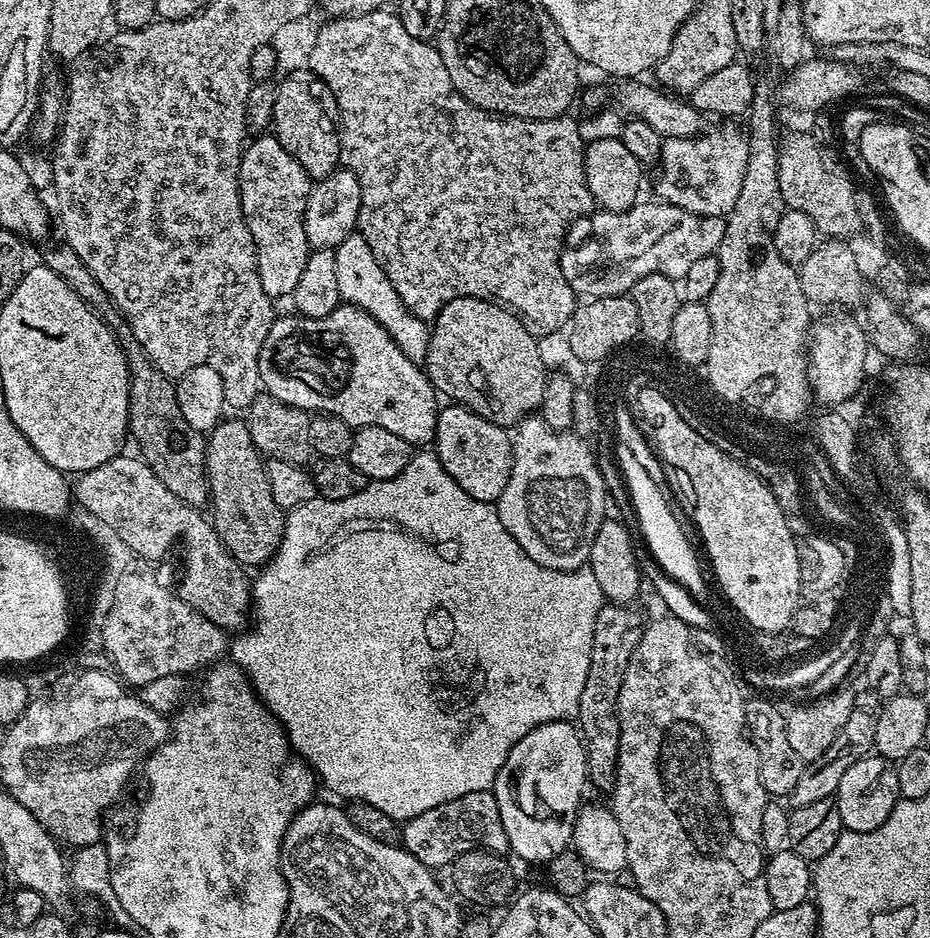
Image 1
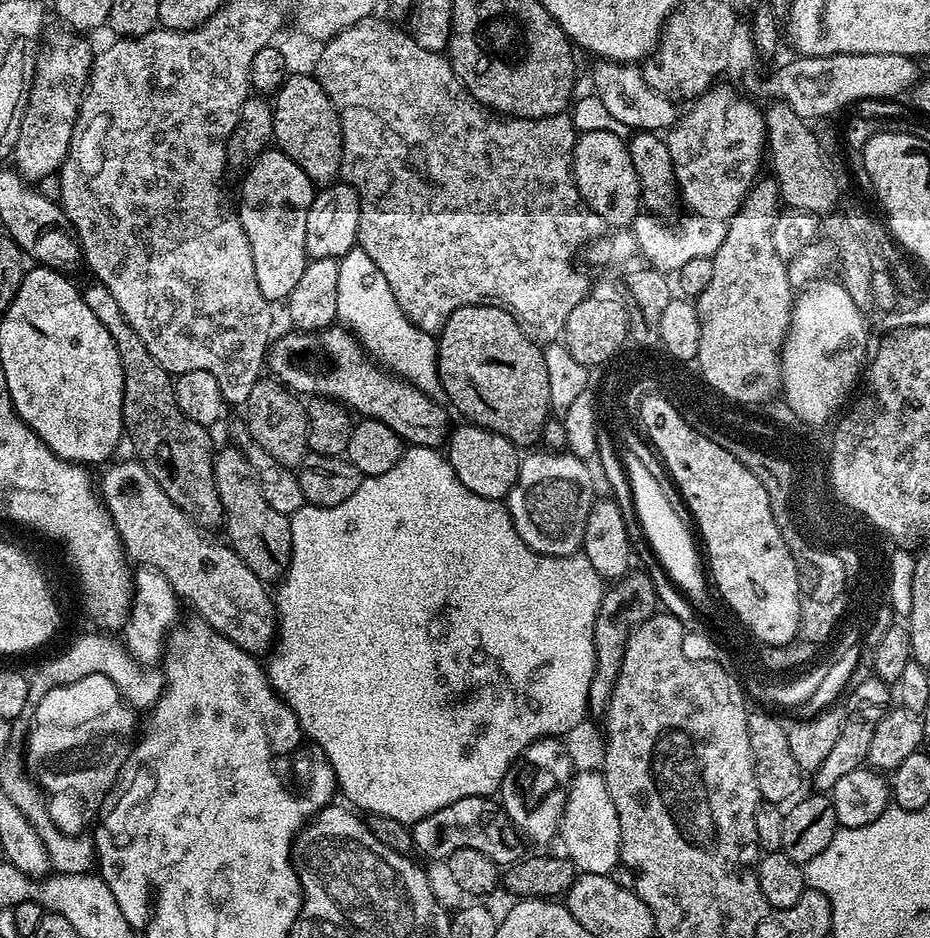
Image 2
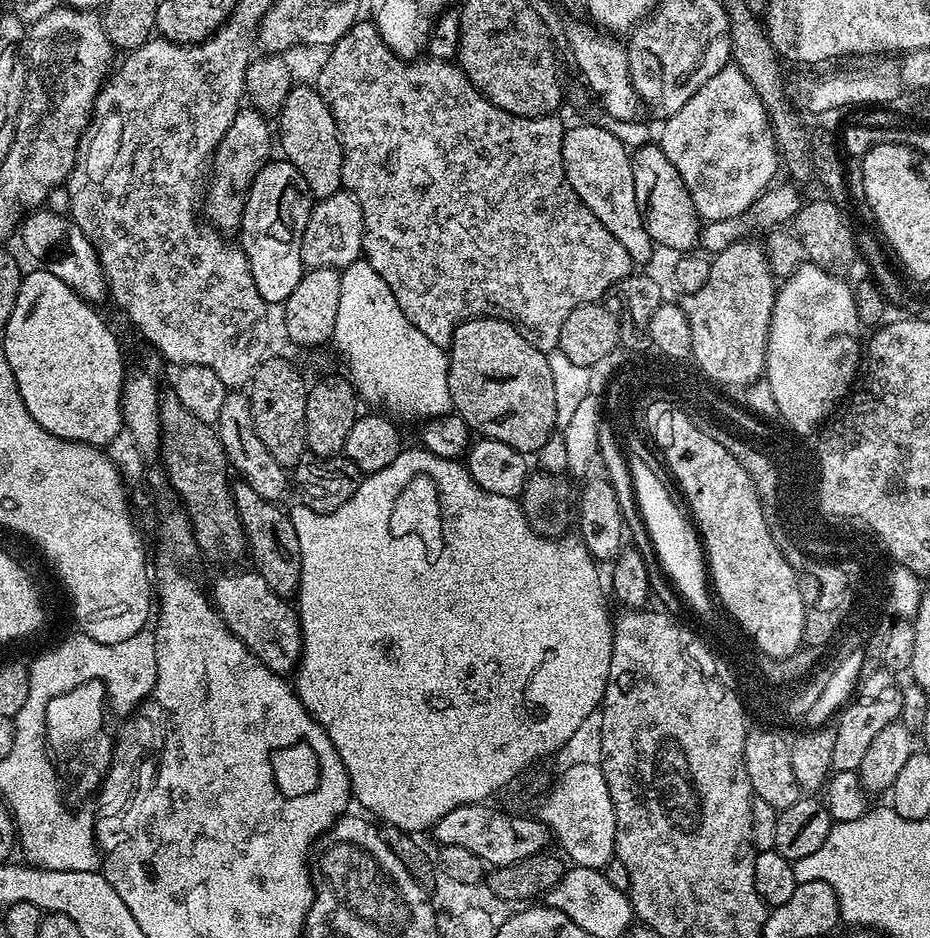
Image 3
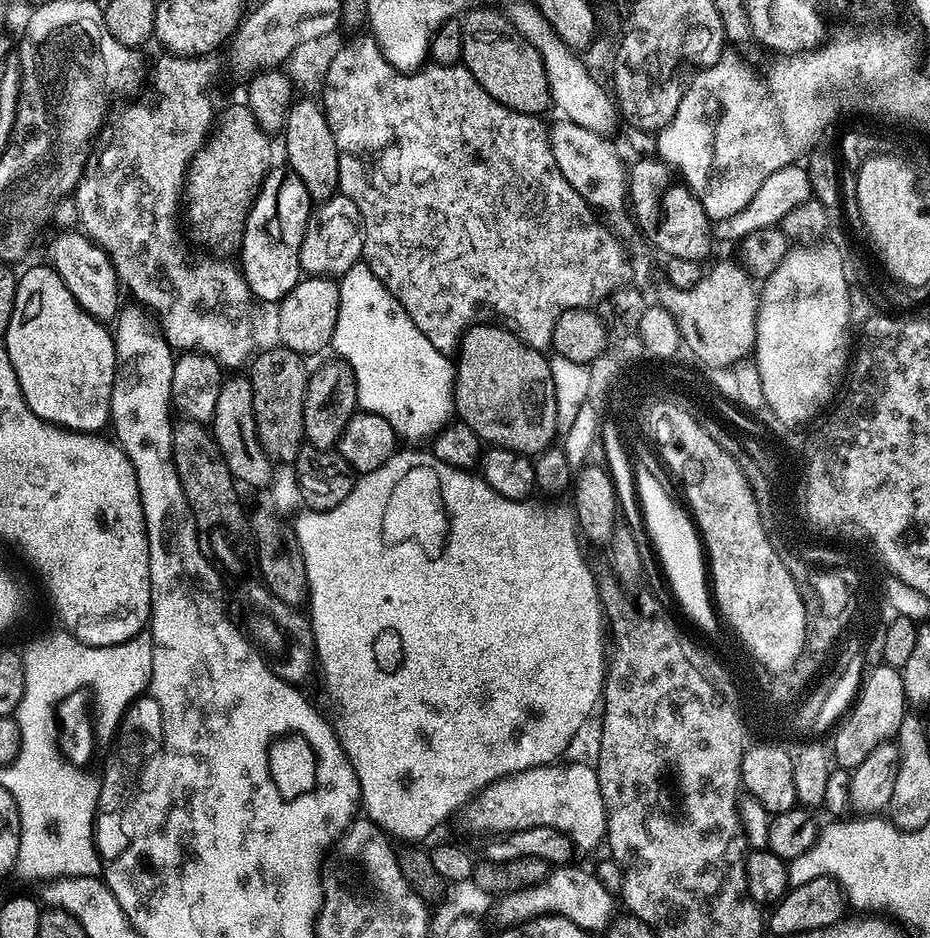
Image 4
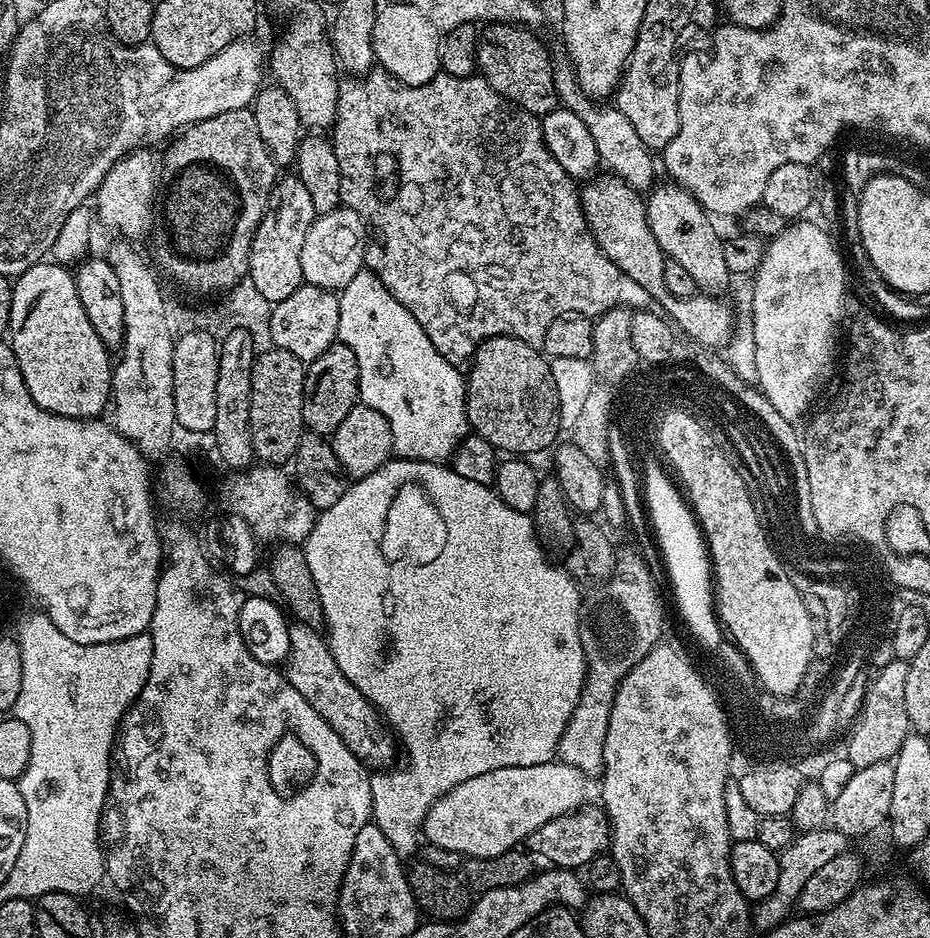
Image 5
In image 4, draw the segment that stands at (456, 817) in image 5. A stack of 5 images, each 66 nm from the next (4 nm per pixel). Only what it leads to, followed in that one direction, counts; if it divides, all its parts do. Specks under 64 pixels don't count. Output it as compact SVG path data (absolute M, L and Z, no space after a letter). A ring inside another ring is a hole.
M543 764L530 770L515 772L487 784L463 809L464 824L472 832L507 834L527 828L550 826L572 837L580 849L601 847L606 836L608 815L596 769L588 764Z

